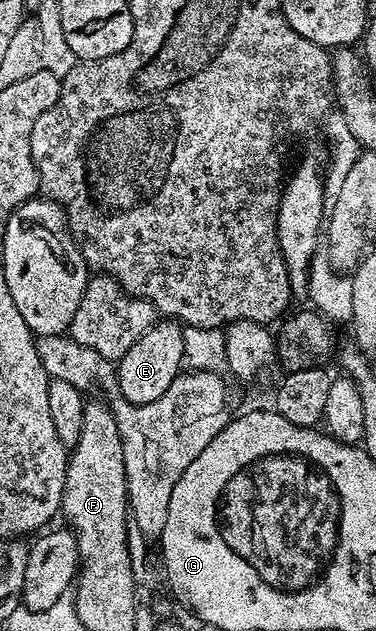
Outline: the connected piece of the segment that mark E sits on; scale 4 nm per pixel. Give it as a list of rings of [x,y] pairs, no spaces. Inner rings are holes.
[[[158,320],[153,327],[116,363],[117,388],[120,397],[127,399],[131,404],[151,404],[151,400],[159,400],[178,374],[182,373],[185,362],[185,332],[182,323],[177,320]]]

